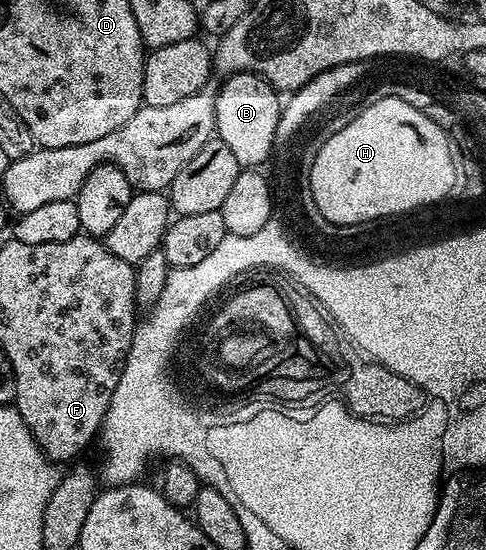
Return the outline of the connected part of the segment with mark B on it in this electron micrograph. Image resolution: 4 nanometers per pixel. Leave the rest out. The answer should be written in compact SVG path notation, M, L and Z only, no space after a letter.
M239 71L236 75L228 76L222 83L225 84L216 88L216 138L230 147L231 153L235 153L235 161L239 161L242 168L260 168L260 163L267 162L269 154L275 151L275 131L283 106L282 96L266 79L250 71Z

